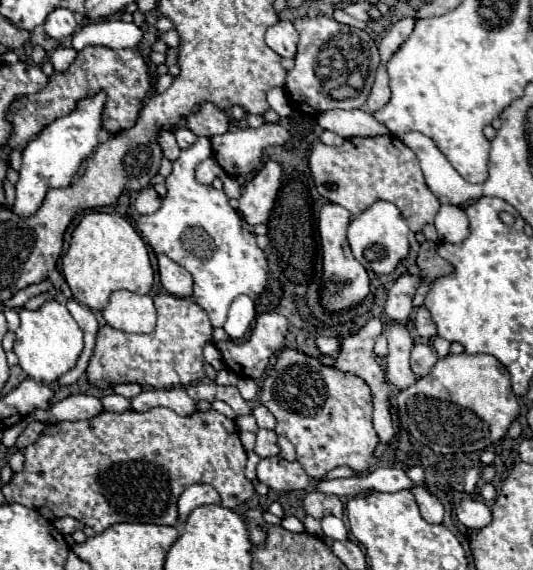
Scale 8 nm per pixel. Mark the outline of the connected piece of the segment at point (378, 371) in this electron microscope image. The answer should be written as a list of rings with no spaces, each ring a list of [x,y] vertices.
[[[371,317],[357,335],[343,341],[335,367],[341,371],[351,371],[351,373],[355,373],[367,381],[367,385],[371,387],[371,393],[373,393],[373,425],[375,425],[375,431],[377,431],[381,441],[391,441],[395,431],[393,431],[393,419],[391,419],[391,411],[389,411],[389,397],[391,397],[389,383],[385,379],[383,367],[379,365],[379,359],[373,357],[373,345],[375,345],[375,339],[381,331],[383,331],[383,321],[379,317]]]

